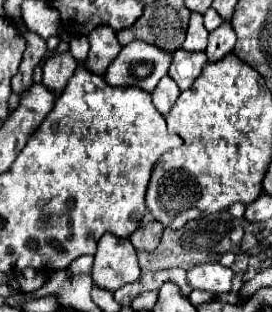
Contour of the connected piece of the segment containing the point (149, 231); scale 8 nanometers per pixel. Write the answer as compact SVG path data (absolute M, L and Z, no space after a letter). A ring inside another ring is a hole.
M154 220L138 228L129 239L136 250L149 251L156 248L163 229L162 224Z

